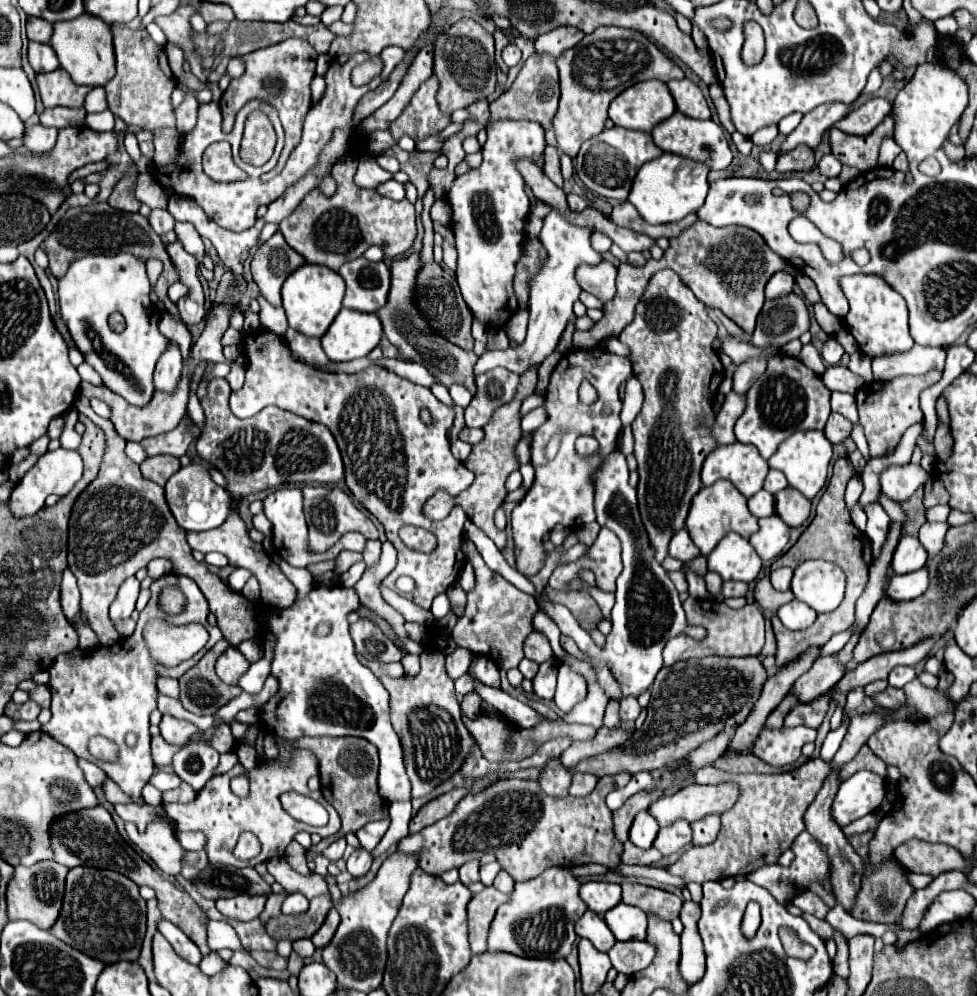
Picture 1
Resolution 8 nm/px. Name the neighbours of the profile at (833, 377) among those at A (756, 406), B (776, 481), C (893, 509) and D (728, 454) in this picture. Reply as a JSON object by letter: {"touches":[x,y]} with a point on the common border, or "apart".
{"A":{"touches":[824,384]},"B":"apart","C":"apart","D":"apart"}

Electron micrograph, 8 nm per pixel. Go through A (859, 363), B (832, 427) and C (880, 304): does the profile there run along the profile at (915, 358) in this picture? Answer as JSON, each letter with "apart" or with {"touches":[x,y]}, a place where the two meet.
{"A":{"touches":[871,369]},"B":"apart","C":{"touches":[893,353]}}

